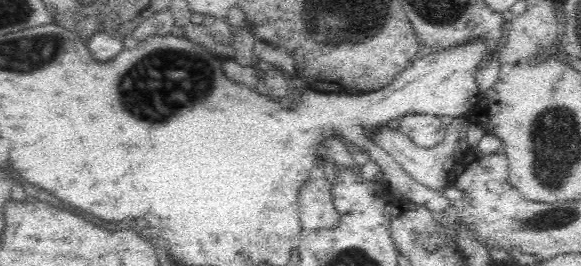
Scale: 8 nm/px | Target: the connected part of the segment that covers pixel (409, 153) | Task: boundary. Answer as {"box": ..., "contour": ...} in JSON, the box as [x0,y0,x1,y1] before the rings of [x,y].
{"box":[372,116,469,189],"contour":[[[463,116],[453,118],[451,124],[448,127],[446,138],[440,145],[430,148],[421,147],[415,144],[407,135],[400,132],[396,125],[387,125],[378,127],[374,130],[372,140],[382,146],[384,150],[390,152],[394,158],[394,161],[414,180],[420,183],[420,185],[426,186],[428,189],[445,189],[448,185],[448,171],[444,169],[444,162],[448,157],[455,154],[458,142],[463,140],[467,135],[467,127],[469,121]]]}

